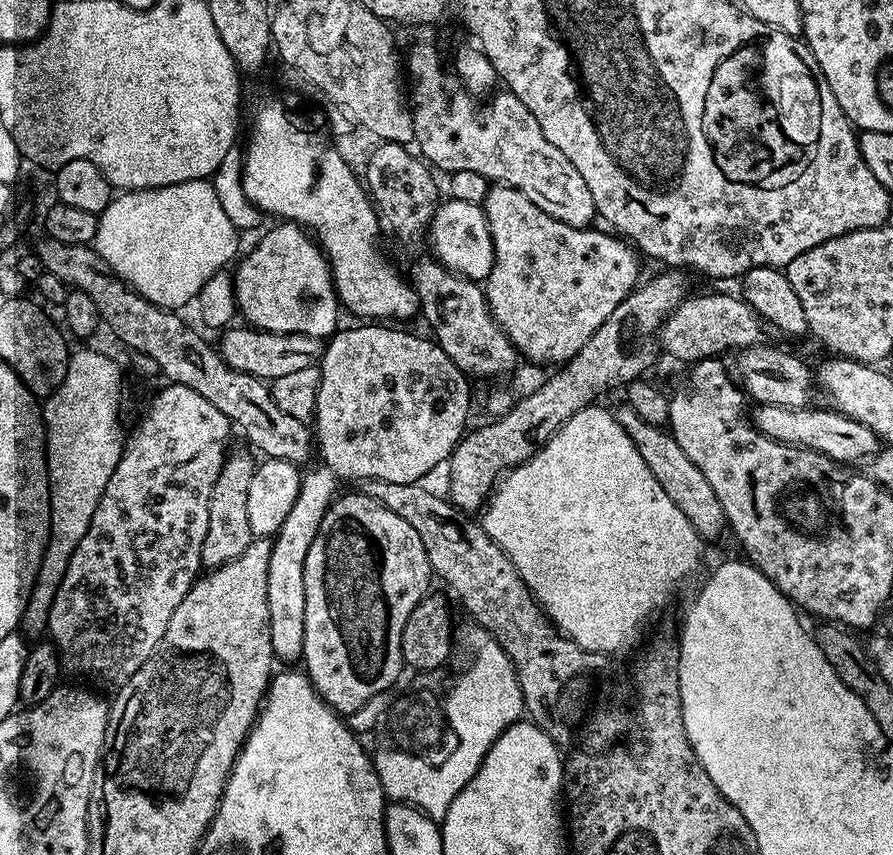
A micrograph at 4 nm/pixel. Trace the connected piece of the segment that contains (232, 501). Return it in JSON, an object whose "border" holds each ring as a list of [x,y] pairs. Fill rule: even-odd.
{"border":[[[247,447],[235,448],[225,455],[222,470],[214,482],[214,490],[210,490],[210,522],[200,555],[201,565],[208,570],[222,566],[226,562],[234,562],[234,558],[238,558],[238,554],[242,554],[242,550],[246,550],[246,546],[250,546],[254,539],[250,530],[248,499],[250,482],[254,478],[258,460]]]}

